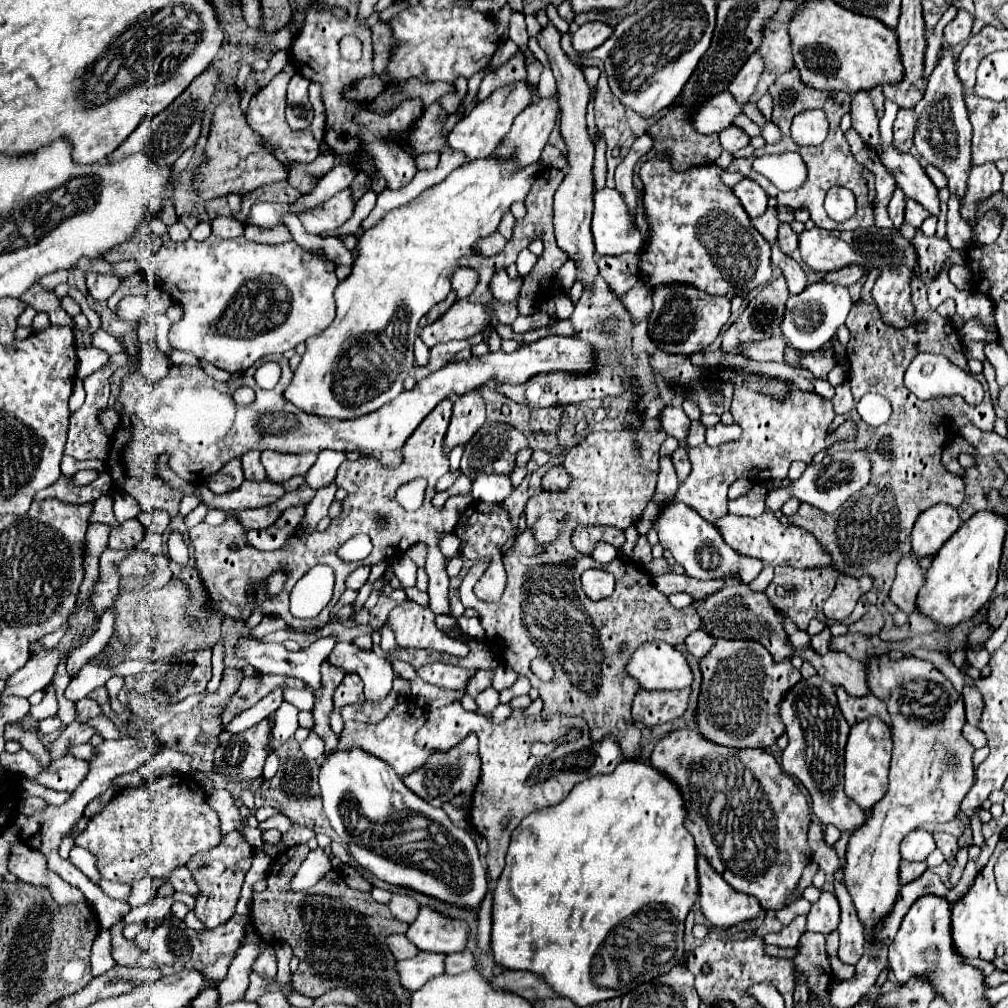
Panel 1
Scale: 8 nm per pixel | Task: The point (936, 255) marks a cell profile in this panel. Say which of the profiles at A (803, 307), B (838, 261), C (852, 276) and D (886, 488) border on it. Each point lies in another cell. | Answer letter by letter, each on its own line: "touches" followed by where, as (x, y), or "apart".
A: apart
B: touches (916, 255)
C: apart
D: touches (922, 279)

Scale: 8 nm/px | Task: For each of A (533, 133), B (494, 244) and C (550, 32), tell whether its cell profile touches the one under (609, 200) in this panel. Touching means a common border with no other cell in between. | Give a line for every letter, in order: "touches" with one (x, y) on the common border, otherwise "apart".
A: apart
B: apart
C: touches (590, 224)

